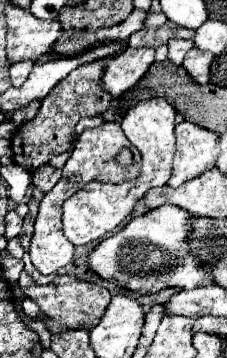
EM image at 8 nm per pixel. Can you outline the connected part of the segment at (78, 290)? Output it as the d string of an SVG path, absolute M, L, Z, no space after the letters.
M22 272L18 284L24 290L24 294L28 298L32 298L48 318L52 318L52 320L56 320L58 324L64 324L64 326L86 328L88 332L100 322L100 316L104 314L104 310L110 302L110 296L112 296L98 282L84 282L84 280L78 280L72 274L60 274L60 276L54 278L54 282L46 284L46 286L40 286L26 272Z

